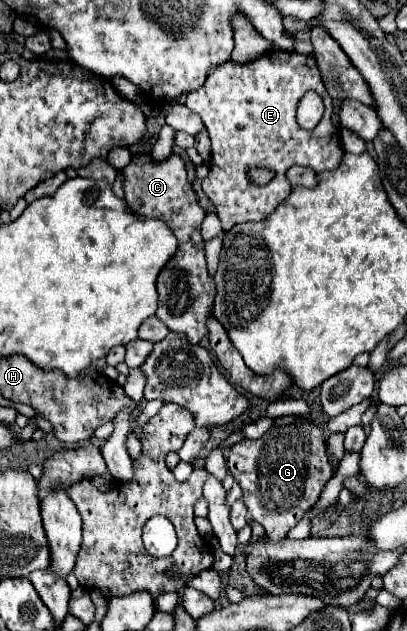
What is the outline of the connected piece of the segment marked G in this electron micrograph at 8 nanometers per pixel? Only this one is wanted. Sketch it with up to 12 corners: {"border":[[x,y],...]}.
{"border":[[281,416],[227,454],[249,516],[281,540],[333,476],[325,434]]}

